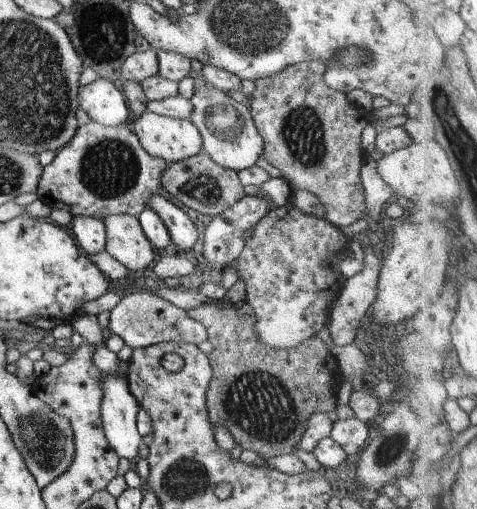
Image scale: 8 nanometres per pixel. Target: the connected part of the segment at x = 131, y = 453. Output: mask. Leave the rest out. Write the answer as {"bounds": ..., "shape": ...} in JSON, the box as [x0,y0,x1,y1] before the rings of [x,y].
{"bounds":[99,360,141,461],"shape":[[[124,360],[117,361],[117,367],[119,368],[117,376],[114,374],[108,375],[106,372],[99,373],[99,386],[103,390],[99,410],[106,441],[119,458],[124,457],[129,461],[137,455],[141,435],[137,432],[135,424],[135,417],[139,407],[127,386],[126,365]]]}

